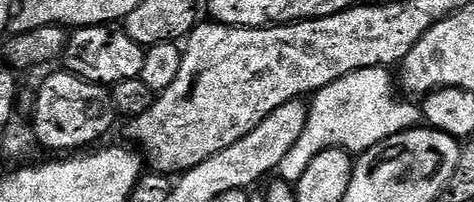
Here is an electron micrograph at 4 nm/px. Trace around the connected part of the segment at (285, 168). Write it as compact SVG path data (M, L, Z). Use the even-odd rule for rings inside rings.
M369 67L357 70L329 86L316 91L310 103L306 132L296 142L279 167L280 179L294 186L307 172L319 153L339 147L352 154L365 154L369 149L390 141L405 130L416 129L424 121L420 105L401 102L395 96L395 80L388 69ZM313 130L317 130L313 132Z

